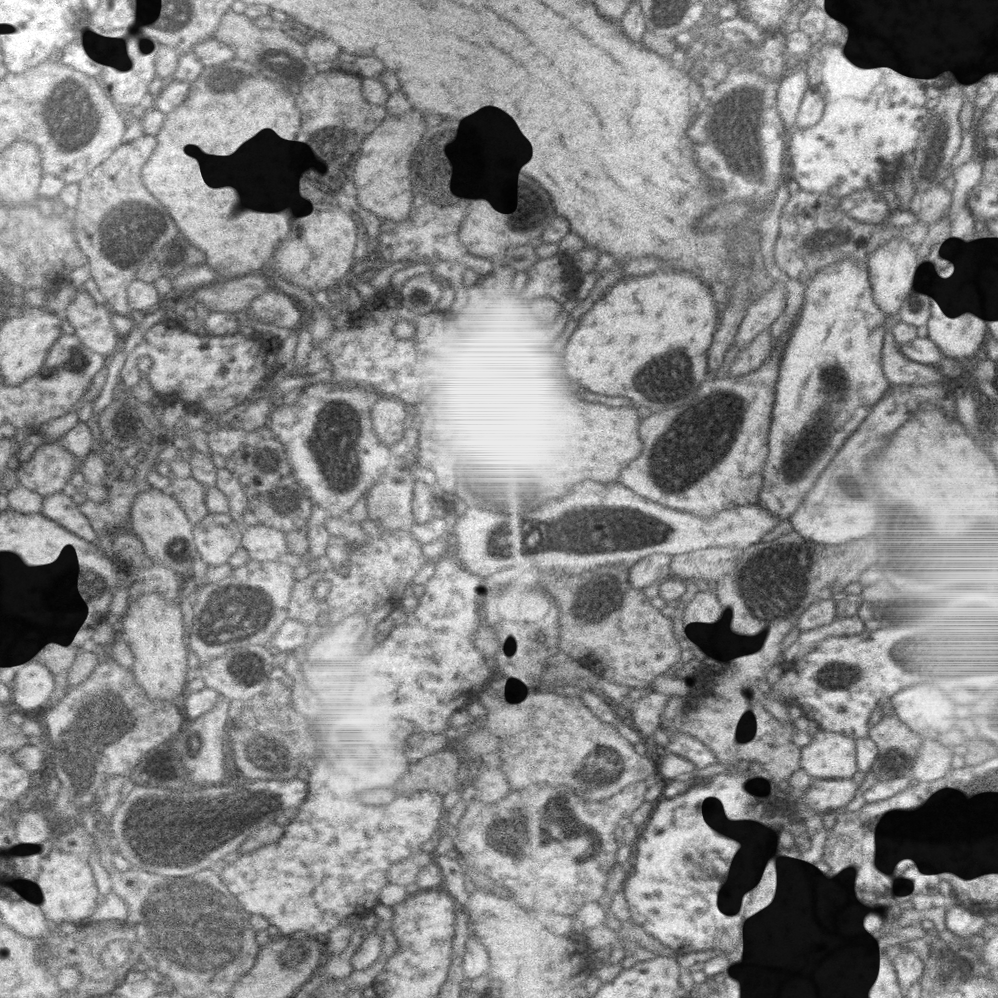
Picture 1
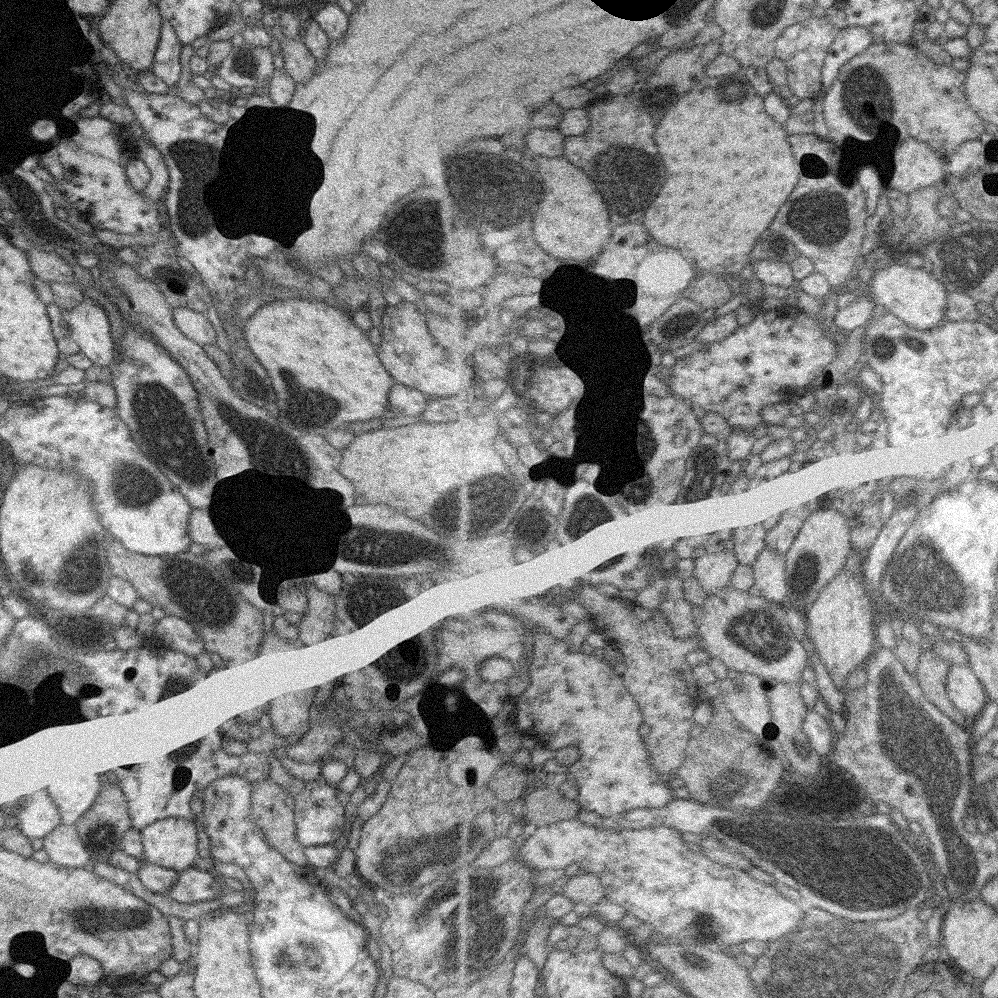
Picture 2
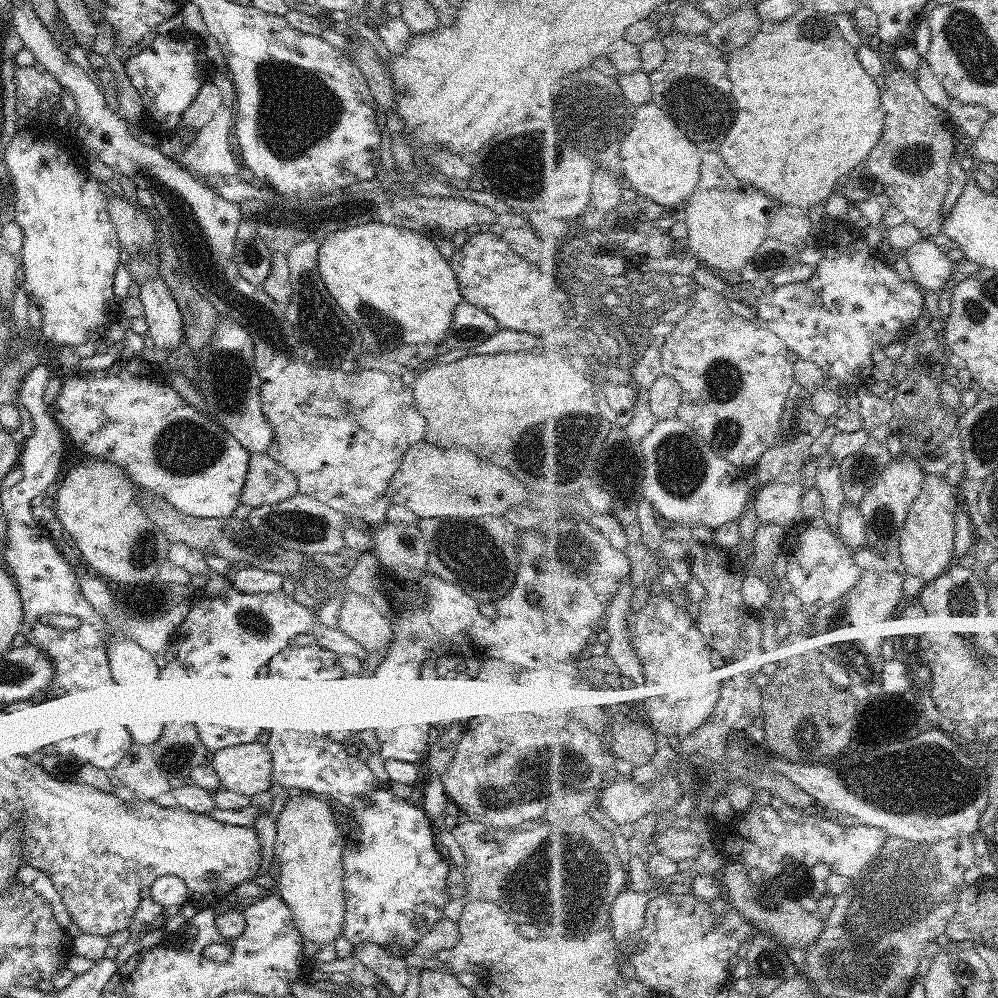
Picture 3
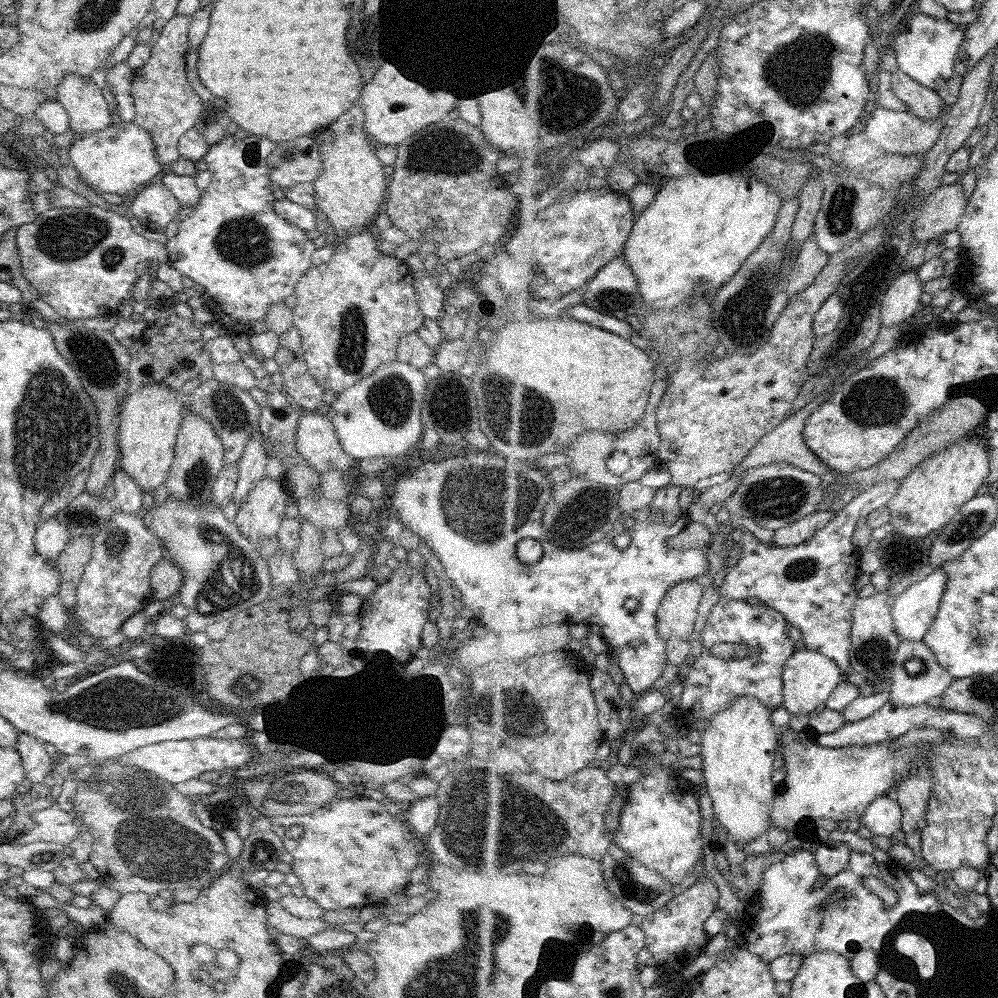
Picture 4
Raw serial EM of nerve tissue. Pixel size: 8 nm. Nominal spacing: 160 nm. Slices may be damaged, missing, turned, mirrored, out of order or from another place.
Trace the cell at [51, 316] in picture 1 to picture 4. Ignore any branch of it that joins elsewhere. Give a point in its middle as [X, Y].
[118, 159]

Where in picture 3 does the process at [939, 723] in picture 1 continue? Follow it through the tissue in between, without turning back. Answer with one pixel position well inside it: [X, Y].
[134, 670]

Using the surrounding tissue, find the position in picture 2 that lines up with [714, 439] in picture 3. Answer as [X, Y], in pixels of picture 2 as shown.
[626, 498]

